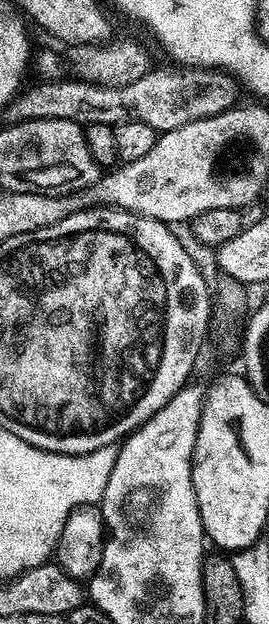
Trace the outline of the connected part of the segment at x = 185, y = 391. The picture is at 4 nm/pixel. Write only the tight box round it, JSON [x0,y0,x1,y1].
[107,383,206,498]

